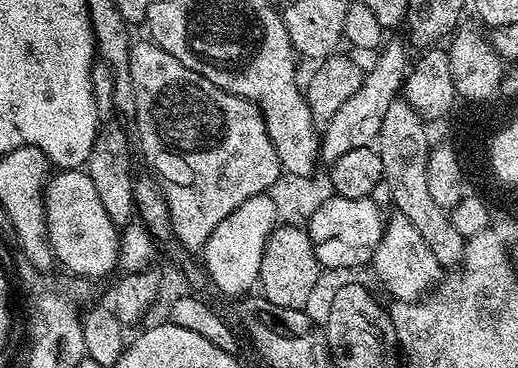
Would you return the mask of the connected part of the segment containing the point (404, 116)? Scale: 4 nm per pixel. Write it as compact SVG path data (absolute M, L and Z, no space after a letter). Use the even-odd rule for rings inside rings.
M403 97L395 99L390 109L386 109L386 117L378 136L378 150L382 157L384 174L383 186L388 188L390 203L396 206L395 210L405 215L410 225L414 225L414 229L422 233L422 241L430 245L430 253L434 253L441 268L452 269L464 258L466 239L454 229L449 212L439 207L434 202L434 197L430 197L430 185L426 181L430 134L428 135L424 127L427 127L425 120L421 119L420 114Z

